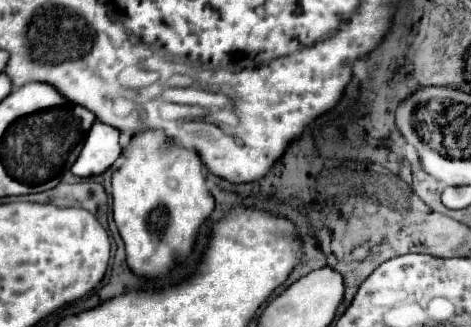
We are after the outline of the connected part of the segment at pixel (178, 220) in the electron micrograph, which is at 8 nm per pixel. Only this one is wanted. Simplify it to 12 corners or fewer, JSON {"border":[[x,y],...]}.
{"border":[[133,135],[113,173],[129,267],[165,275],[213,211],[197,151]]}

